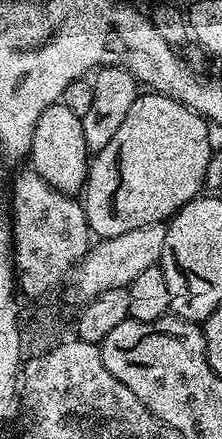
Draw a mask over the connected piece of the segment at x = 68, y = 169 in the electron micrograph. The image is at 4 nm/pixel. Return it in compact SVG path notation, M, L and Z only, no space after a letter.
M60 102L43 110L39 122L35 122L35 138L28 159L33 160L32 171L37 172L55 190L77 194L84 189L89 176L91 153L83 138L83 122L73 111Z

